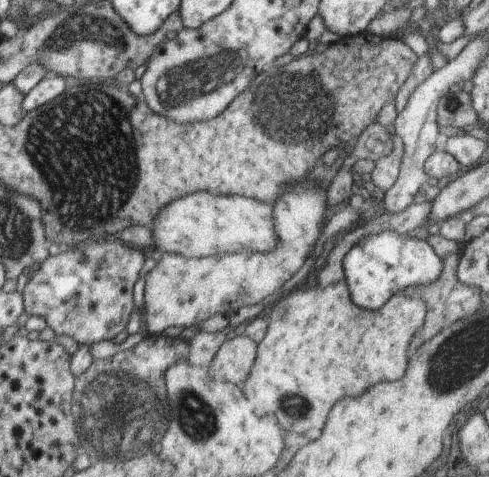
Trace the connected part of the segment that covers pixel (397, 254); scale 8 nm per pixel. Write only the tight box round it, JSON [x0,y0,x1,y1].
[343,231,443,310]

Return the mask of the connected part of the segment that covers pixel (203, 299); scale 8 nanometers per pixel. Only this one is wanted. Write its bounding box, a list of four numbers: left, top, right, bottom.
[142,180,328,335]

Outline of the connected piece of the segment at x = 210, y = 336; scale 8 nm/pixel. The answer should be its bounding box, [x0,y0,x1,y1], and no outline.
[187,330,227,369]

